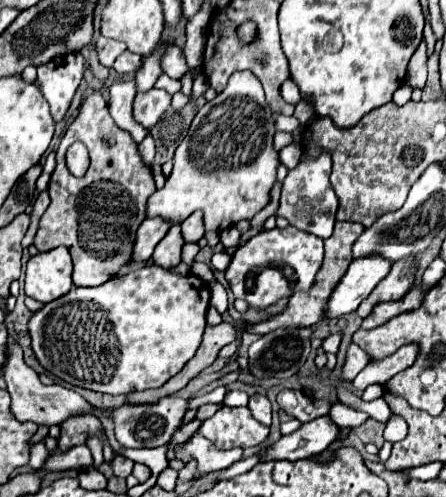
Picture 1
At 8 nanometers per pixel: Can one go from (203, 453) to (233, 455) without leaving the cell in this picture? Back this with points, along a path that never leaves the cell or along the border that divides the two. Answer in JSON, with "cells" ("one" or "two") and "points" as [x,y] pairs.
{"cells":"one","points":[[218,459]]}

